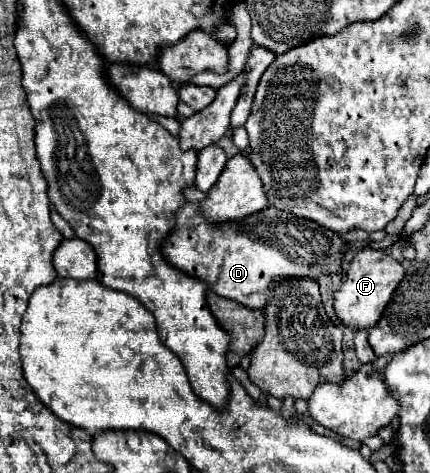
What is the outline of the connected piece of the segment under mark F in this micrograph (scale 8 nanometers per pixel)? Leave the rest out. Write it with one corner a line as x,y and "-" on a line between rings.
371,247
361,249
353,261
351,267
345,275
345,281
341,283
339,291
335,293
335,313
339,317
339,321
349,327
349,329
371,329
379,323
381,313
385,309
385,305
389,303
395,287
399,285
399,281
403,279
403,267
389,257
385,251
375,251

